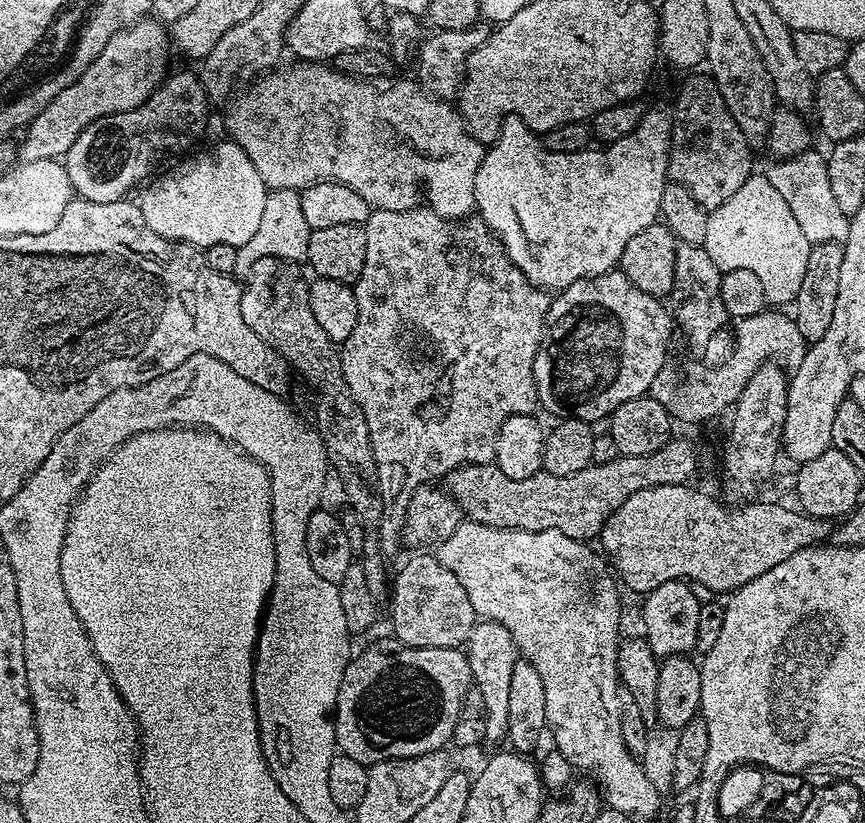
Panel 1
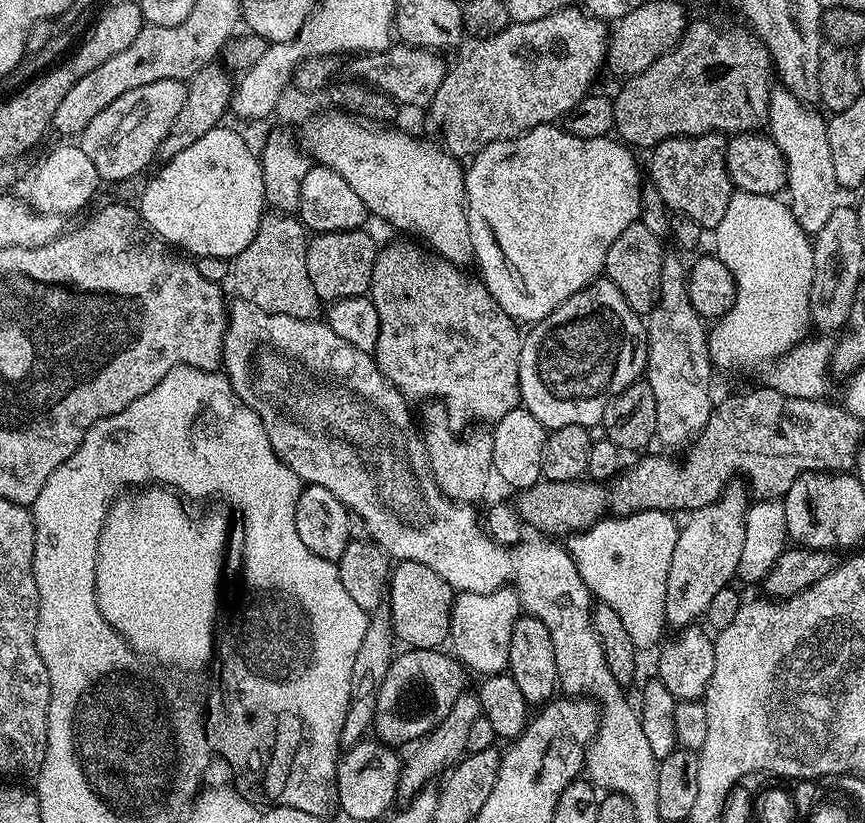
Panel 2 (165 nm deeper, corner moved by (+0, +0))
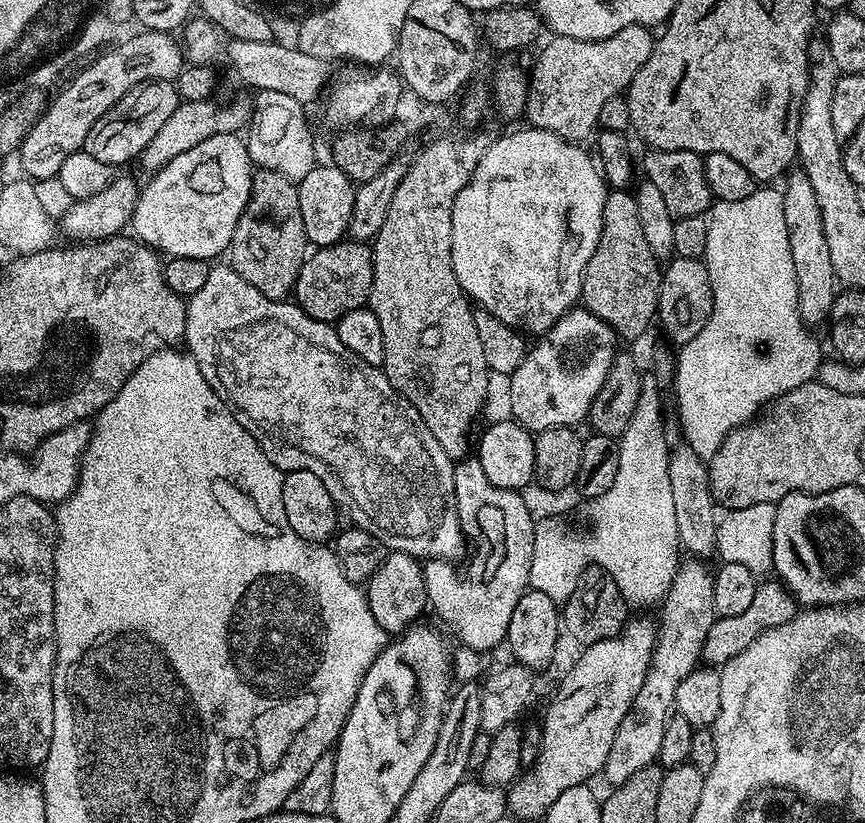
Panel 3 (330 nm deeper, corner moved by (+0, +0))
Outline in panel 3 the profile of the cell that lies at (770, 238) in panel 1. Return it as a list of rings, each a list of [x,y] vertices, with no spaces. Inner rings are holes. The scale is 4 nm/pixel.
[[[760,186],[754,194],[750,194],[750,198],[742,198],[739,202],[722,202],[716,200],[713,203],[710,211],[707,213],[706,219],[708,221],[708,229],[706,230],[706,250],[703,254],[704,265],[706,270],[710,274],[710,286],[712,287],[712,313],[710,318],[706,322],[706,326],[702,326],[702,330],[698,330],[698,334],[694,334],[694,338],[690,338],[690,342],[686,342],[680,349],[680,357],[677,355],[674,360],[674,385],[676,384],[676,408],[680,411],[680,428],[684,431],[682,436],[683,443],[689,444],[694,450],[694,454],[703,456],[705,458],[711,458],[717,450],[722,446],[724,439],[730,435],[734,429],[741,428],[744,424],[749,423],[763,409],[765,406],[772,403],[773,400],[777,400],[782,394],[786,394],[790,390],[794,390],[798,386],[815,381],[822,365],[822,357],[820,358],[820,348],[816,345],[816,340],[811,336],[809,329],[804,323],[804,319],[800,317],[800,306],[798,304],[798,278],[794,274],[794,262],[790,258],[790,238],[788,237],[788,231],[786,230],[786,214],[784,213],[784,193],[779,187],[776,186]]]

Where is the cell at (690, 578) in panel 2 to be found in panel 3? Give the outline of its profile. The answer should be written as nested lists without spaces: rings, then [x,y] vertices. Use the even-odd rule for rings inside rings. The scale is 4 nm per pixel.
[[[700,558],[685,559],[676,569],[674,582],[664,596],[664,614],[658,618],[660,625],[656,650],[646,674],[646,682],[642,682],[642,690],[638,690],[638,698],[634,698],[632,709],[626,718],[622,718],[622,726],[618,726],[618,734],[614,734],[614,746],[610,746],[610,758],[606,758],[602,776],[609,780],[609,785],[625,784],[646,766],[657,763],[662,738],[666,735],[670,718],[676,712],[678,686],[682,686],[684,679],[696,671],[701,663],[706,634],[710,634],[710,626],[714,626],[718,619],[714,610],[716,577],[713,569],[708,569],[704,564],[707,563]]]

